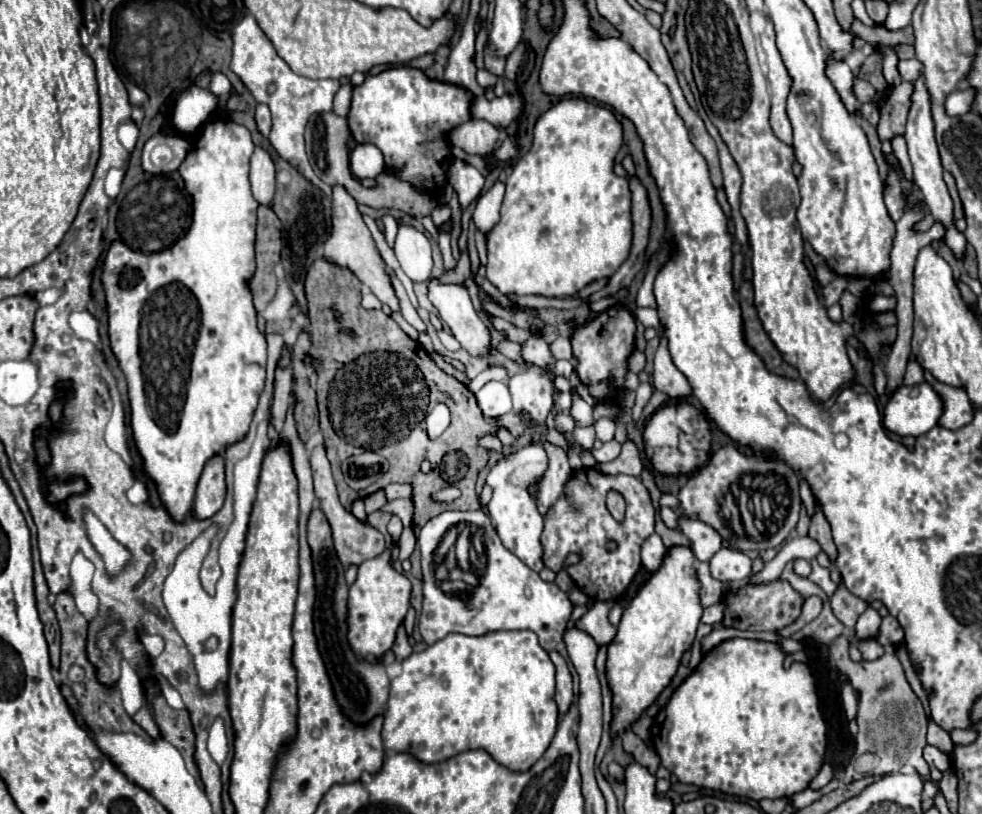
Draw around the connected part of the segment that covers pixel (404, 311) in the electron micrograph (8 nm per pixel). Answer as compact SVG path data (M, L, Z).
M389 270L389 275L391 275L391 282L393 283L393 288L400 302L400 312L405 318L405 320L412 325L417 331L426 331L426 326L422 319L419 317L415 307L411 304L406 291L402 283L396 277L394 271Z

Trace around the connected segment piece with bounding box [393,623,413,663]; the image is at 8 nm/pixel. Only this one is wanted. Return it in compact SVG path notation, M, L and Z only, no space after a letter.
M401 623L399 629L397 629L397 637L395 637L393 653L395 653L395 657L397 657L399 663L401 663L403 659L407 659L407 657L413 653L413 649L411 649L411 645L409 645L409 641L407 641L407 631L405 631L403 623Z

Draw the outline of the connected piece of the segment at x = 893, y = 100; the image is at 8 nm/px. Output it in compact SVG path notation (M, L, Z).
M901 81L901 85L891 87L885 95L883 105L879 107L879 125L877 135L881 141L891 141L895 135L905 133L907 111L911 107L913 83Z

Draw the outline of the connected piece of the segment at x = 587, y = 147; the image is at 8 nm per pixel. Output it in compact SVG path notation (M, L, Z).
M567 97L561 99L559 103L555 103L551 109L547 109L535 123L533 129L533 145L531 151L521 157L515 167L513 173L507 177L507 191L505 191L505 199L501 205L501 221L487 233L487 279L501 291L501 293L517 293L517 295L545 295L545 297L565 297L565 295L575 295L579 293L585 285L589 285L591 281L603 279L603 277L611 277L621 263L629 257L629 249L631 249L631 239L633 239L633 223L631 223L631 191L627 185L625 177L617 177L613 171L615 165L615 155L623 145L623 127L621 123L615 119L615 113L599 103L593 103L589 99L583 97Z

